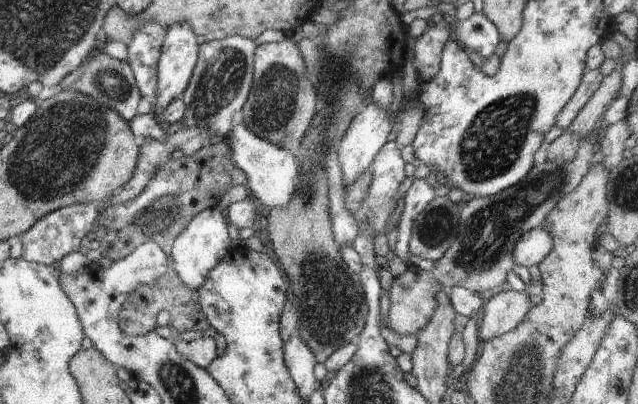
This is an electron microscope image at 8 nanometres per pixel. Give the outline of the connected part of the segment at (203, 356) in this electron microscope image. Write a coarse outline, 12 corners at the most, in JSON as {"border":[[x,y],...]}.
{"border":[[210,331],[191,341],[174,339],[177,353],[207,368],[218,356]]}

